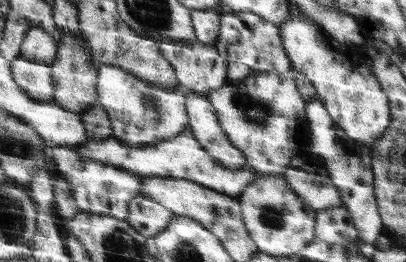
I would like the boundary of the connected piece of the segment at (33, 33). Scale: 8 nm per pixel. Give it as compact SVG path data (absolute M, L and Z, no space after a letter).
M34 23L24 35L21 56L44 64L52 64L57 56L58 37L46 31L41 24Z

